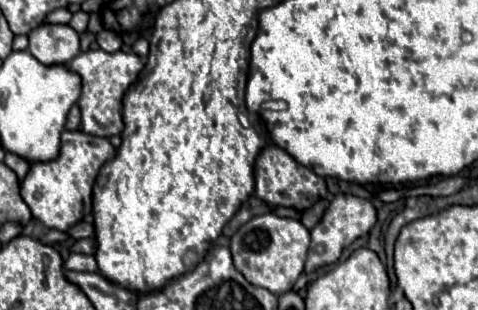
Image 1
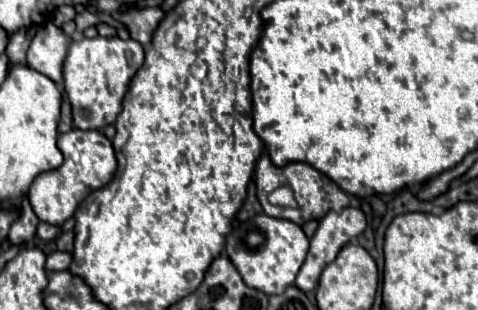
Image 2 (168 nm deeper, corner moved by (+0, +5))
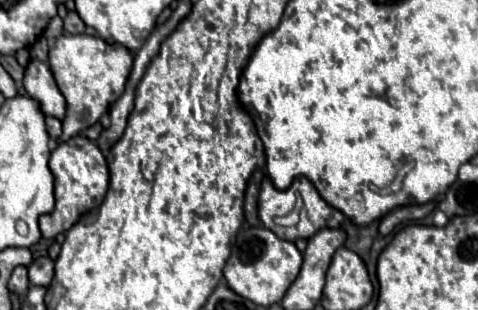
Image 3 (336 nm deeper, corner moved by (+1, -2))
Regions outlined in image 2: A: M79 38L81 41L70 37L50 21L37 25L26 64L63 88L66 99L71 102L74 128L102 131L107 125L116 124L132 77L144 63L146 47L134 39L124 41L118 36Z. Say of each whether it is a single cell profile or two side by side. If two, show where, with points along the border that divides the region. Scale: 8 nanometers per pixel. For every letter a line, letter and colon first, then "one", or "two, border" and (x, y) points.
A: two, border (73, 37), (67, 46), (66, 56), (62, 62), (63, 87)

